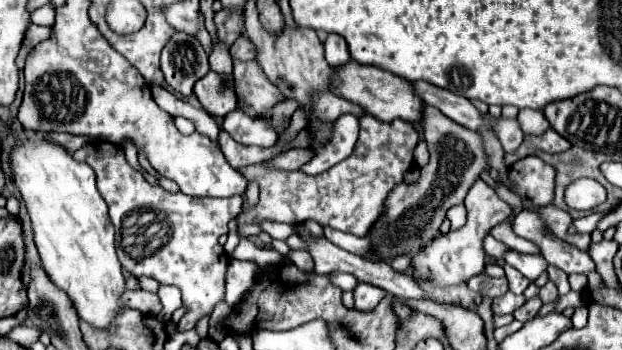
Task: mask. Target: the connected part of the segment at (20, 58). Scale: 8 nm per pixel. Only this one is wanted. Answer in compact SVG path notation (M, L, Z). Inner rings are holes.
M33 23L27 27L25 39L23 39L23 45L21 45L21 51L19 51L19 55L17 55L17 67L19 67L19 69L23 69L27 53L29 53L37 43L41 43L43 39L49 39L49 35L51 35L51 27L39 27L39 25L33 25Z

